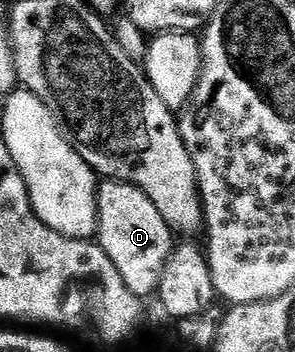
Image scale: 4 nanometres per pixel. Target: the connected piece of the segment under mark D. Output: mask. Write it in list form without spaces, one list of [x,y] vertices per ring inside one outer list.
[[[105,179],[97,190],[97,216],[101,250],[115,263],[115,271],[123,275],[123,283],[131,287],[136,297],[149,299],[152,293],[154,296],[161,288],[161,276],[175,248],[175,234],[163,215],[159,215],[155,203],[151,203],[136,185]]]

